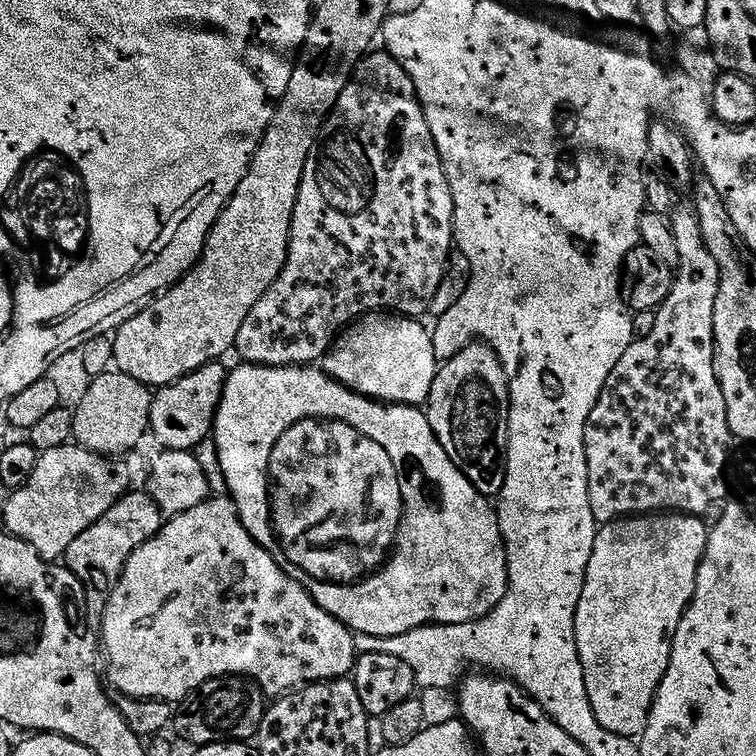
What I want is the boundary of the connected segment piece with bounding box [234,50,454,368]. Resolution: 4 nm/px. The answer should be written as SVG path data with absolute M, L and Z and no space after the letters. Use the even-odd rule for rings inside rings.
M372 50L367 53L355 65L356 73L351 73L350 79L345 83L344 87L340 89L340 98L336 101L330 115L321 123L319 133L312 145L310 151L308 151L308 161L304 163L304 173L300 179L300 193L296 196L296 205L294 206L294 214L292 215L292 229L288 235L288 257L285 258L284 268L278 274L278 278L274 281L262 294L262 298L258 298L256 305L250 310L250 314L246 314L246 318L242 322L242 326L238 330L236 335L236 342L234 345L234 352L237 352L241 357L241 361L249 364L267 364L269 368L283 368L285 366L312 366L317 362L323 361L325 352L332 347L338 333L345 326L353 323L357 318L367 316L369 314L380 314L385 310L391 310L393 313L402 316L411 316L413 318L420 318L429 311L429 300L434 294L436 288L439 286L440 279L443 277L445 267L448 263L449 253L454 248L454 229L452 226L452 195L450 194L450 186L448 185L448 175L444 172L444 163L442 158L438 154L436 149L436 143L434 138L430 134L430 126L426 122L424 117L424 108L420 104L419 100L416 99L416 87L412 79L406 74L406 70L399 62L390 55L387 50ZM360 184L366 184L366 194L364 196L372 196L372 198L360 198Z

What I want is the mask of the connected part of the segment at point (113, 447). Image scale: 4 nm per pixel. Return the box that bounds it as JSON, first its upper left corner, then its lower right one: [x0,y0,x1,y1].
[72,370,153,458]

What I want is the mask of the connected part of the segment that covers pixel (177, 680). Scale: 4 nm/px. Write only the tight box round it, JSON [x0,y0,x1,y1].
[102,498,358,702]

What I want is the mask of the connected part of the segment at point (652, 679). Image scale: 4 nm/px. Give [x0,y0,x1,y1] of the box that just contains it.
[576,510,710,737]

